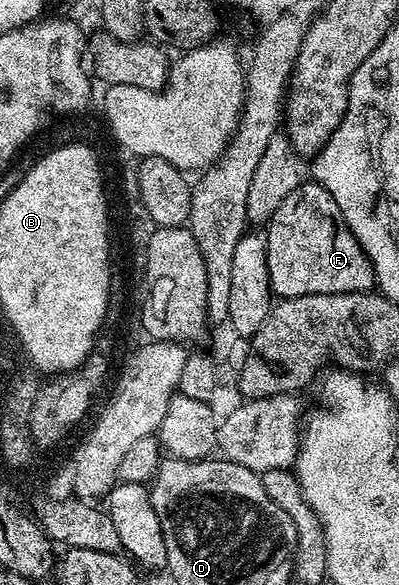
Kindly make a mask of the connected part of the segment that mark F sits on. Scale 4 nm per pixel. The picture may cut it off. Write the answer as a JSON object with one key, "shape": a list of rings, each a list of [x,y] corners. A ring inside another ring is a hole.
{"shape":[[[304,180],[274,211],[266,223],[268,247],[266,264],[270,268],[272,293],[277,299],[311,294],[349,294],[350,292],[369,293],[376,286],[376,273],[362,244],[354,236],[338,208],[338,200],[317,182]]]}

